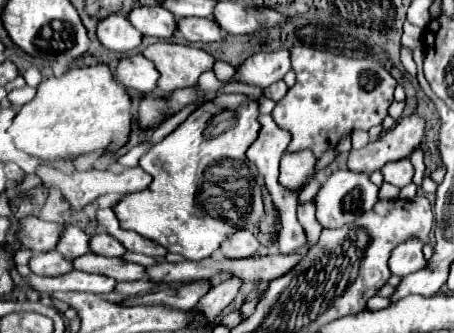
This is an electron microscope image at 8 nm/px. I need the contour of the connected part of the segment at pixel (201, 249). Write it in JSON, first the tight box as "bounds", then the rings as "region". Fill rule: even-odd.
{"bounds":[114,94,264,260],"region":[[[246,94],[218,96],[214,102],[206,102],[204,106],[200,106],[170,136],[166,136],[160,144],[154,144],[140,158],[139,165],[148,174],[153,175],[153,181],[146,188],[146,192],[124,196],[114,206],[120,226],[124,230],[134,230],[140,236],[146,236],[148,240],[158,242],[168,252],[180,254],[186,260],[202,260],[202,258],[212,256],[212,252],[220,248],[220,242],[226,236],[242,228],[252,228],[264,214],[262,190],[256,184],[258,172],[256,168],[250,168],[248,158],[246,158],[246,150],[256,140],[258,132],[260,132],[258,102],[248,98]]]}

